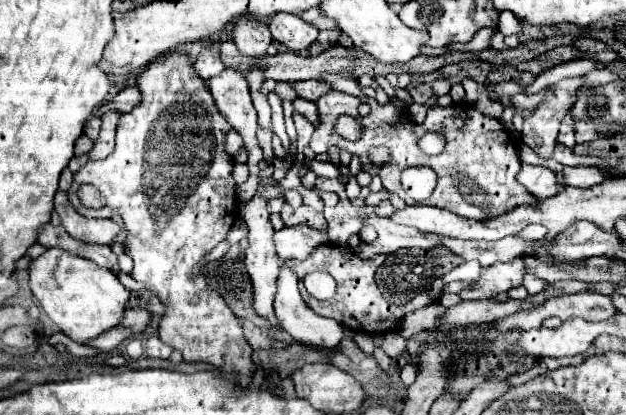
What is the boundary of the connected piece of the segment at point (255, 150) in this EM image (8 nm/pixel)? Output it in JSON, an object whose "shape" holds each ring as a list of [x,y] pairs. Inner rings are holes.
{"shape":[[[225,69],[221,75],[209,79],[209,91],[217,103],[217,109],[221,111],[221,115],[229,121],[229,125],[241,133],[245,137],[245,149],[248,151],[247,165],[249,168],[248,180],[237,188],[237,196],[241,202],[247,202],[251,200],[256,194],[256,190],[259,186],[258,175],[260,168],[258,166],[261,159],[263,159],[263,151],[257,143],[257,137],[255,137],[255,131],[257,131],[257,113],[253,109],[253,103],[251,103],[251,95],[249,95],[249,87],[247,87],[247,81],[245,81],[245,75],[241,73],[235,73],[233,69]],[[235,89],[241,89],[241,93],[237,93]]]}

